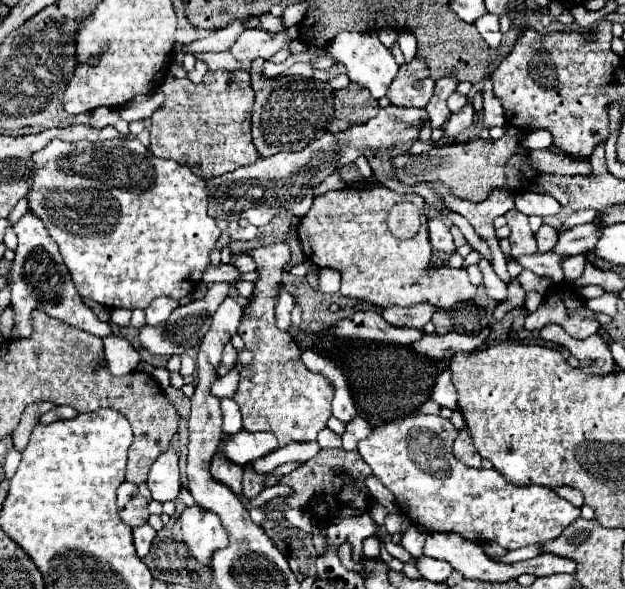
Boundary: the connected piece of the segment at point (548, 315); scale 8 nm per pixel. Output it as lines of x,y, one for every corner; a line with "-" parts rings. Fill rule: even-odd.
551,285
543,303
535,313
529,313
525,319
525,329
543,329
545,325
557,323
561,325
571,337
587,339
589,335
601,329
599,321
595,319
595,311
583,305
583,297
575,293
575,289
565,285

